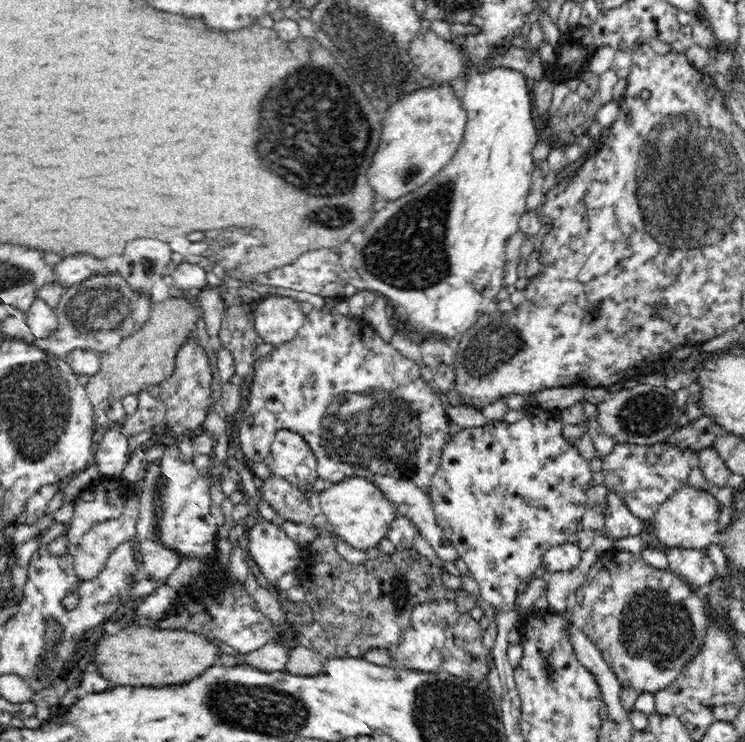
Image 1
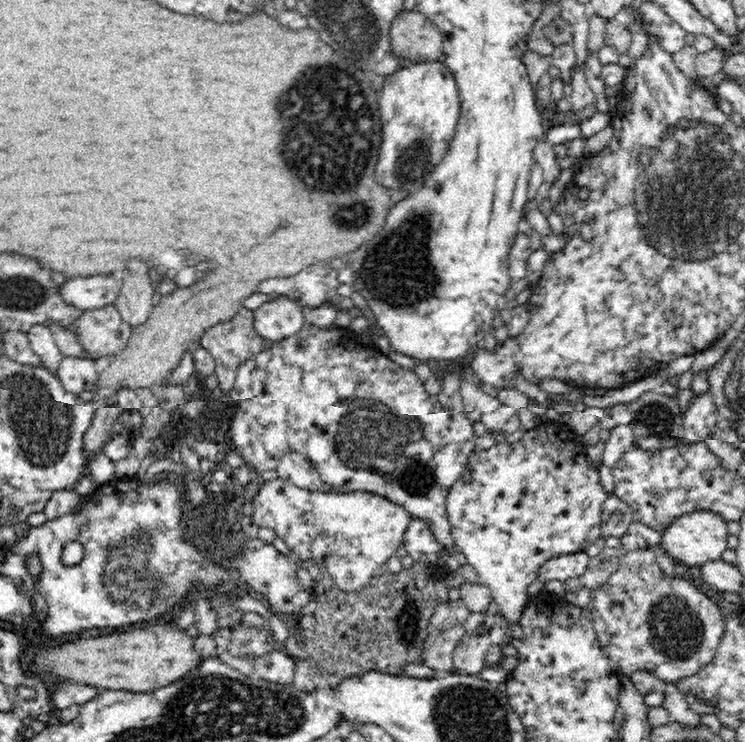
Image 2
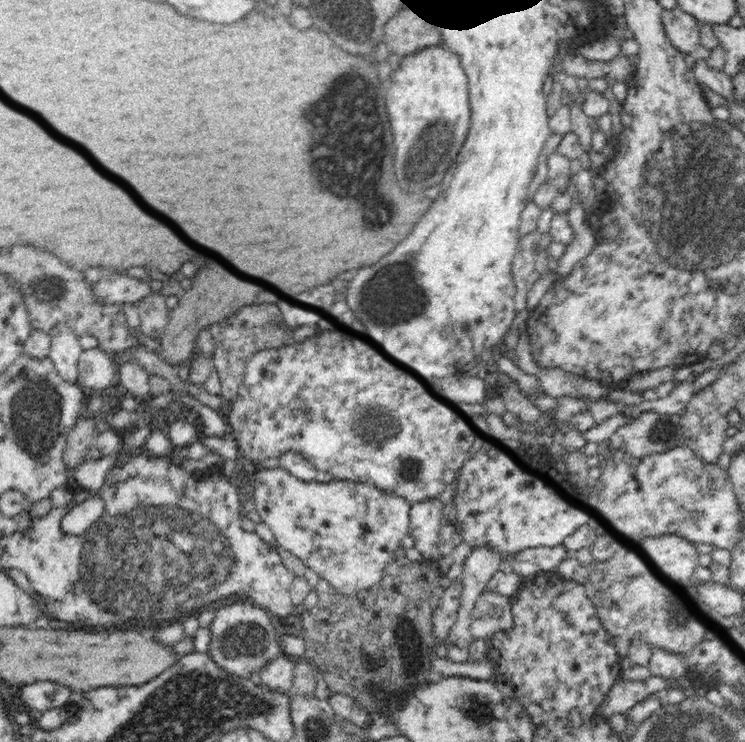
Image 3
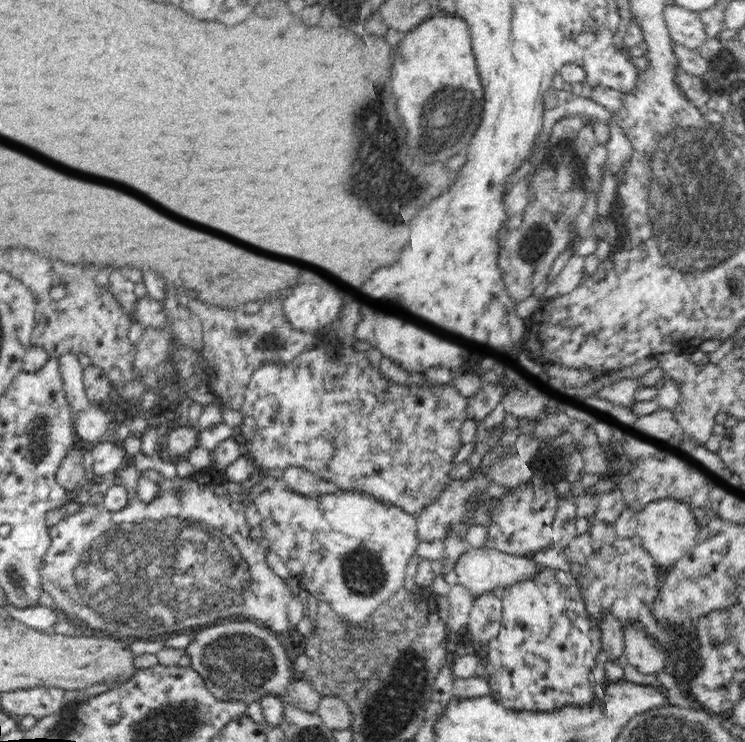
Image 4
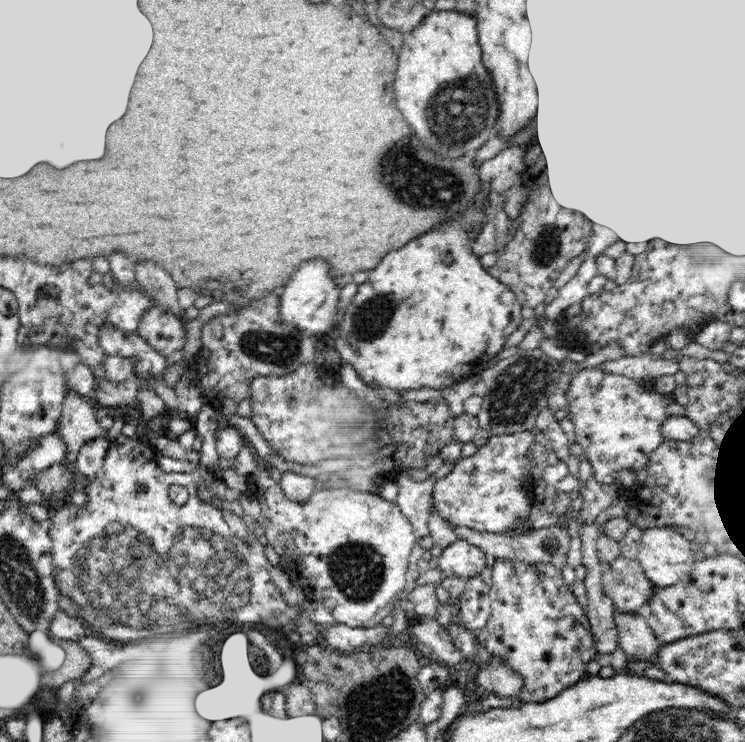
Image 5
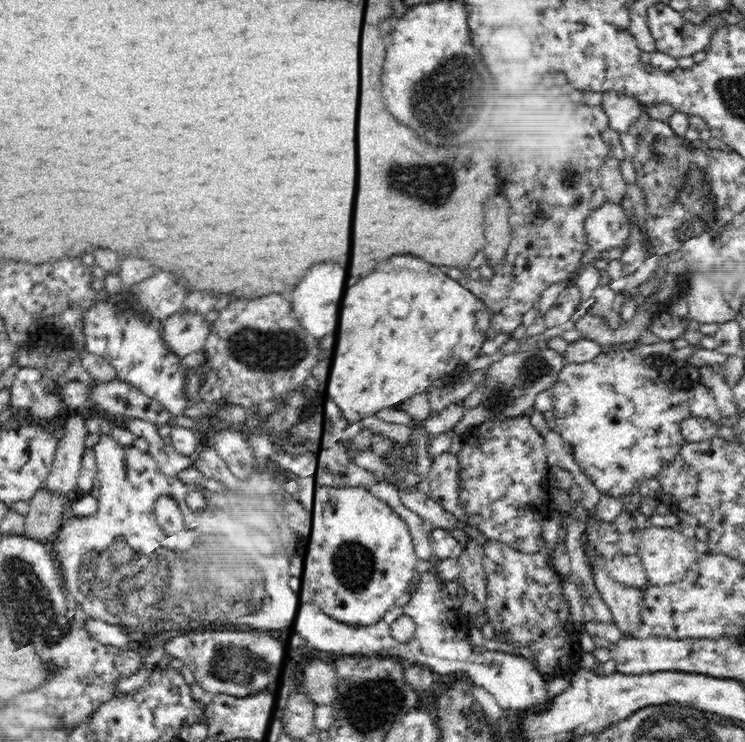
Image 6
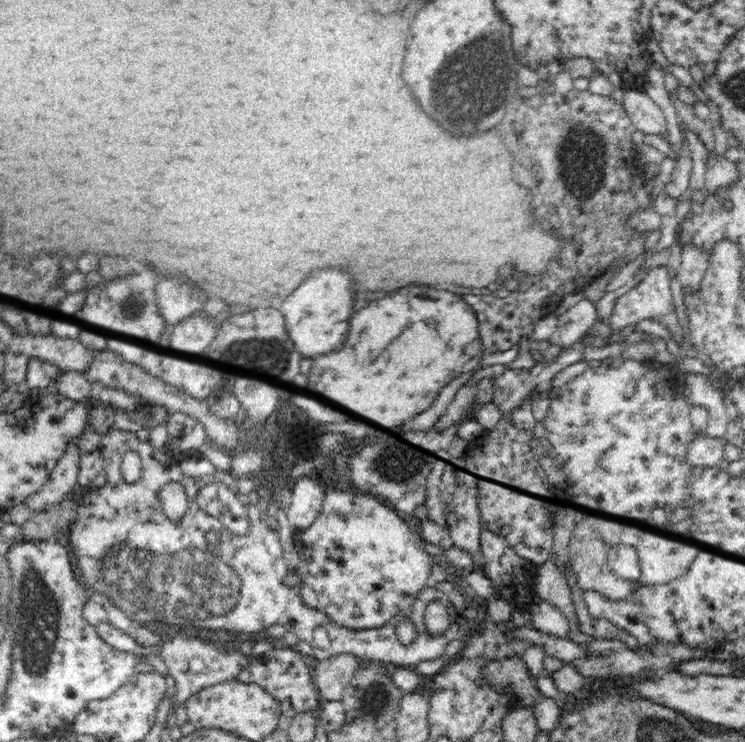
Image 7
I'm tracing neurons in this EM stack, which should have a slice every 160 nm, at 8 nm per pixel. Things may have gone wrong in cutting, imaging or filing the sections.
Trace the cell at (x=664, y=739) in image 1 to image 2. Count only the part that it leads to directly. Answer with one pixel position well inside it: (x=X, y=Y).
(x=680, y=712)

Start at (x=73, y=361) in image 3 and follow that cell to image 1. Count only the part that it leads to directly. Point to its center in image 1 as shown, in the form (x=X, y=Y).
(x=41, y=321)

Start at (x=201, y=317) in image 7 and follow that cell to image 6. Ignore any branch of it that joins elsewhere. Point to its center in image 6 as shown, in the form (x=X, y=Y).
(x=186, y=333)

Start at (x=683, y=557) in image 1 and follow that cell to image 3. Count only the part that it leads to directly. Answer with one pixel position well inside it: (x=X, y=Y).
(x=726, y=602)

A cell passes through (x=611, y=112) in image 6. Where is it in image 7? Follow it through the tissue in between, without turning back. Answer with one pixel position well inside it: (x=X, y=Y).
(x=647, y=117)

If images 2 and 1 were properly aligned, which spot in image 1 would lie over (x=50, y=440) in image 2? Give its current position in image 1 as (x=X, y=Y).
(x=41, y=437)

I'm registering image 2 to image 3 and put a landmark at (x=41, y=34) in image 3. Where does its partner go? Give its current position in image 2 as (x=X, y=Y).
(x=40, y=22)

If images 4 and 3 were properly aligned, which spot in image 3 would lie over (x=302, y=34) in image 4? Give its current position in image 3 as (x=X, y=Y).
(x=294, y=27)

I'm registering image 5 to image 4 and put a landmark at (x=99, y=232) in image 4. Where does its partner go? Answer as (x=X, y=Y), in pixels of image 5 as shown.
(x=88, y=236)

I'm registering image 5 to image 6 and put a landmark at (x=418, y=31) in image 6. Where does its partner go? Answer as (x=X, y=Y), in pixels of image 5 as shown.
(x=437, y=28)

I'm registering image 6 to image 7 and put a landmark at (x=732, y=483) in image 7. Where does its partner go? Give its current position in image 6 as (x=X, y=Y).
(x=742, y=464)

